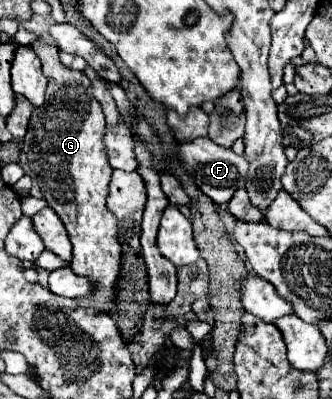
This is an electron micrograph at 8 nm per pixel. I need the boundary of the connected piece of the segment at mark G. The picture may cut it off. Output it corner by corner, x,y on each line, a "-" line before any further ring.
35,39
29,47
41,59
49,85
45,103
33,109
27,135
23,137
23,153
39,181
43,199
59,215
69,233
73,243
71,269
95,283
89,295
77,299
79,305
91,307
95,313
111,315
117,311
113,301
117,297
115,289
121,273
121,243
117,239
117,219
105,207
113,173
103,145
105,115
91,93
87,75
65,67
59,61
59,51
47,51
57,47
55,43

